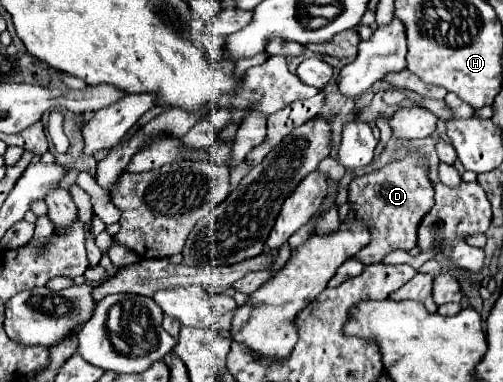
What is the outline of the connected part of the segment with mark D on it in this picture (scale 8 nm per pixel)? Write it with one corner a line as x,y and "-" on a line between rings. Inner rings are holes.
409,156
357,178
357,186
349,186
349,206
355,220
369,226
371,236
369,244
363,246
353,260
373,264
397,248
409,252
417,246
417,226
421,218
433,206
433,186
427,176
427,164
419,156

